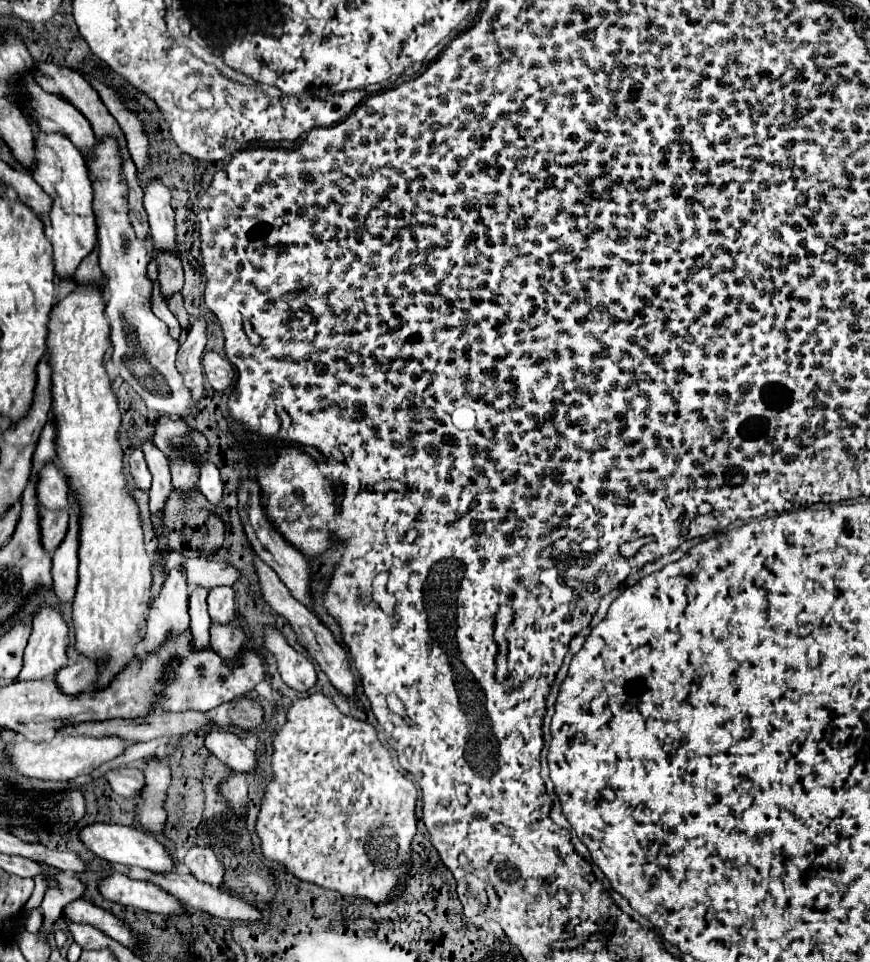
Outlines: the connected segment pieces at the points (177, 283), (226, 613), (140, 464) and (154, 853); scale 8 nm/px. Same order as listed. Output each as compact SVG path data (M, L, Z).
M173 254L159 256L159 286L161 296L169 300L183 288L183 266L181 260Z
M219 586L209 592L207 598L209 604L209 616L213 622L231 622L237 618L235 614L235 592L229 586Z
M141 448L133 450L133 454L129 458L129 470L131 470L131 474L133 474L133 478L135 478L135 482L137 482L139 488L143 488L143 490L151 488L151 472L147 468L147 462L143 458Z
M91 824L81 830L83 842L89 846L91 852L95 852L99 858L105 858L109 862L125 864L125 866L137 866L155 874L167 874L175 870L177 860L171 858L171 852L167 846L155 838L153 834L147 834L143 830L131 828L131 826L119 826L119 824Z

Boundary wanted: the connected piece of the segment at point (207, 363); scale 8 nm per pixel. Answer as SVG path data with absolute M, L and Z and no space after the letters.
M209 352L203 356L205 378L217 392L225 392L235 376L235 370L227 358L221 358L217 352Z

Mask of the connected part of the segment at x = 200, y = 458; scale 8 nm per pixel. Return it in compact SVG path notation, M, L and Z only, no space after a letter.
M163 414L155 422L153 444L169 458L169 468L171 468L171 476L173 476L173 488L177 492L195 490L197 488L197 480L199 480L199 464L205 462L207 450L209 450L207 438L197 428L187 424L185 420L171 420L169 416Z

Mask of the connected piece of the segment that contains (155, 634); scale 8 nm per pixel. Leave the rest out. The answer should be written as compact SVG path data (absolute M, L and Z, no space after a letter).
M177 564L169 570L159 596L153 600L153 606L147 614L147 638L141 642L141 648L151 652L165 640L167 634L189 628L187 604L189 584L183 566Z

